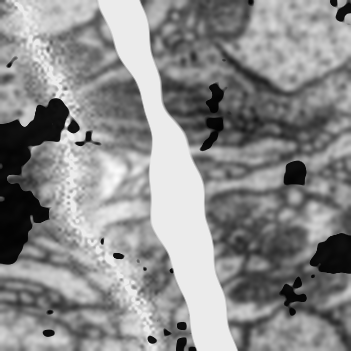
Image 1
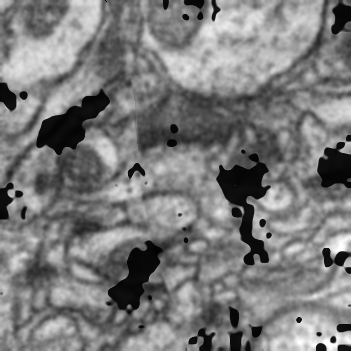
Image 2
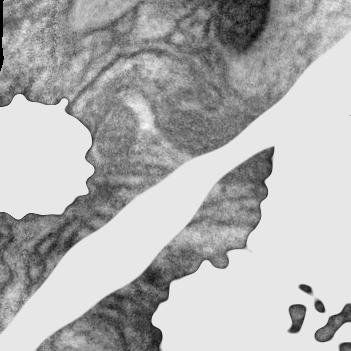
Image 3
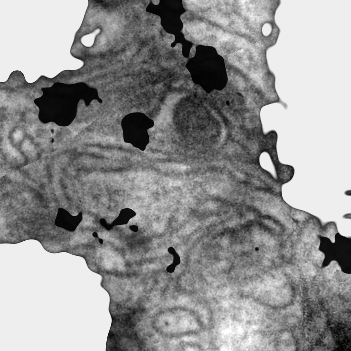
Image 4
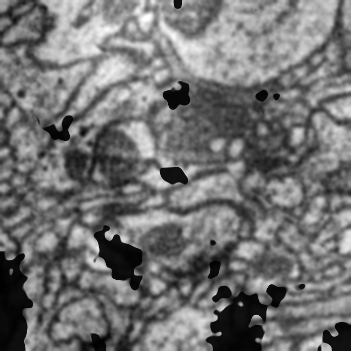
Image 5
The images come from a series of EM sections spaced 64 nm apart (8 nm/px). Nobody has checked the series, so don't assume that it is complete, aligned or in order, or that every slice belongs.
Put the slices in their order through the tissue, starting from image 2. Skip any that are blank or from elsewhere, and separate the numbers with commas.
2, 5, 3, 4, 1

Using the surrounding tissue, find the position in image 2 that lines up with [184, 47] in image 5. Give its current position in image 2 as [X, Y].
[170, 57]

